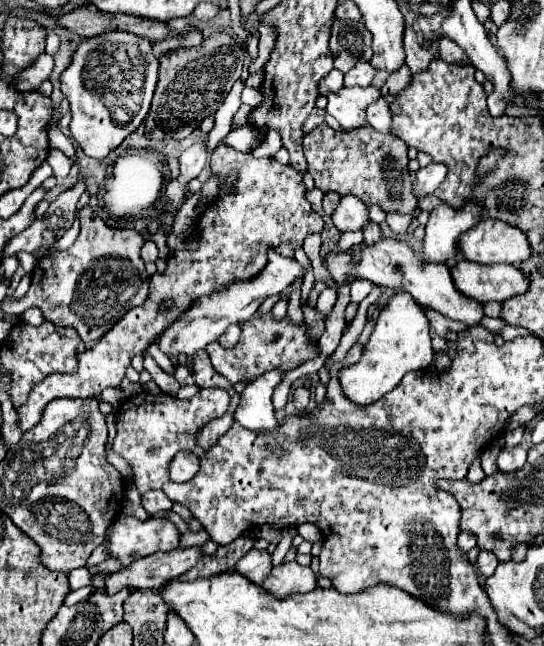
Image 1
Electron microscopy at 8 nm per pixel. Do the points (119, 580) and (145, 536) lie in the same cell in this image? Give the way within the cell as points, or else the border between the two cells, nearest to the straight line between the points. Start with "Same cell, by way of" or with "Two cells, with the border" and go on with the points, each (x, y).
Two cells, with the border (124, 567), (128, 568), (135, 560), (143, 559), (145, 556), (155, 555), (159, 552), (175, 551), (175, 548), (179, 547)

